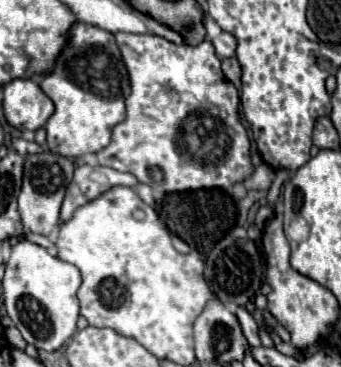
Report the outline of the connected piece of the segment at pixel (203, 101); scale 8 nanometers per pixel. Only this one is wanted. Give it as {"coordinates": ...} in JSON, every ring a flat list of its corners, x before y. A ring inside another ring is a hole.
{"coordinates":[[118,32,114,36,130,76,130,96,126,98,126,120,112,128,112,142,96,154,98,162,120,172,130,172,138,178,138,182,148,184,154,198,154,204,148,206,152,207,162,201,158,192,228,188,234,182,242,182,244,178,248,178,254,168,250,164,250,140,238,116,238,90,232,84,224,82,220,60,214,54,212,44,206,40,200,46,176,46,152,34],[176,136,180,148,190,156,182,156,176,144]]}

